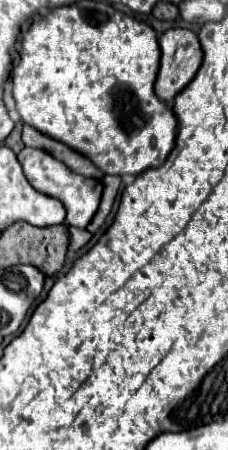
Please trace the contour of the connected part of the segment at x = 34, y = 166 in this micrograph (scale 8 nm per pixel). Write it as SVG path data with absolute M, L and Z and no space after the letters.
M25 147L19 155L19 163L23 167L23 173L27 177L27 181L41 193L59 199L65 205L67 217L65 223L85 229L87 223L93 219L99 201L101 201L101 193L103 193L103 183L97 179L87 179L81 177L77 173L73 173L71 169L65 169L65 165L61 165L61 161L53 161L53 157L49 157L49 153L41 153L39 149L29 149Z

